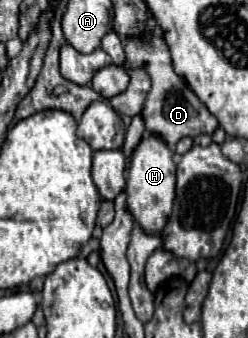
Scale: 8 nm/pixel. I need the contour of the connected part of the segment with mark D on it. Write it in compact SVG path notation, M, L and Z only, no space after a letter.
M151 34L151 38L127 38L125 40L125 68L143 68L151 78L151 90L147 94L147 100L143 104L141 116L145 122L147 132L159 136L165 140L169 148L175 148L175 144L183 136L199 136L199 134L213 134L217 128L217 118L207 110L207 106L191 92L187 82L175 74L171 64L171 54L163 38Z

